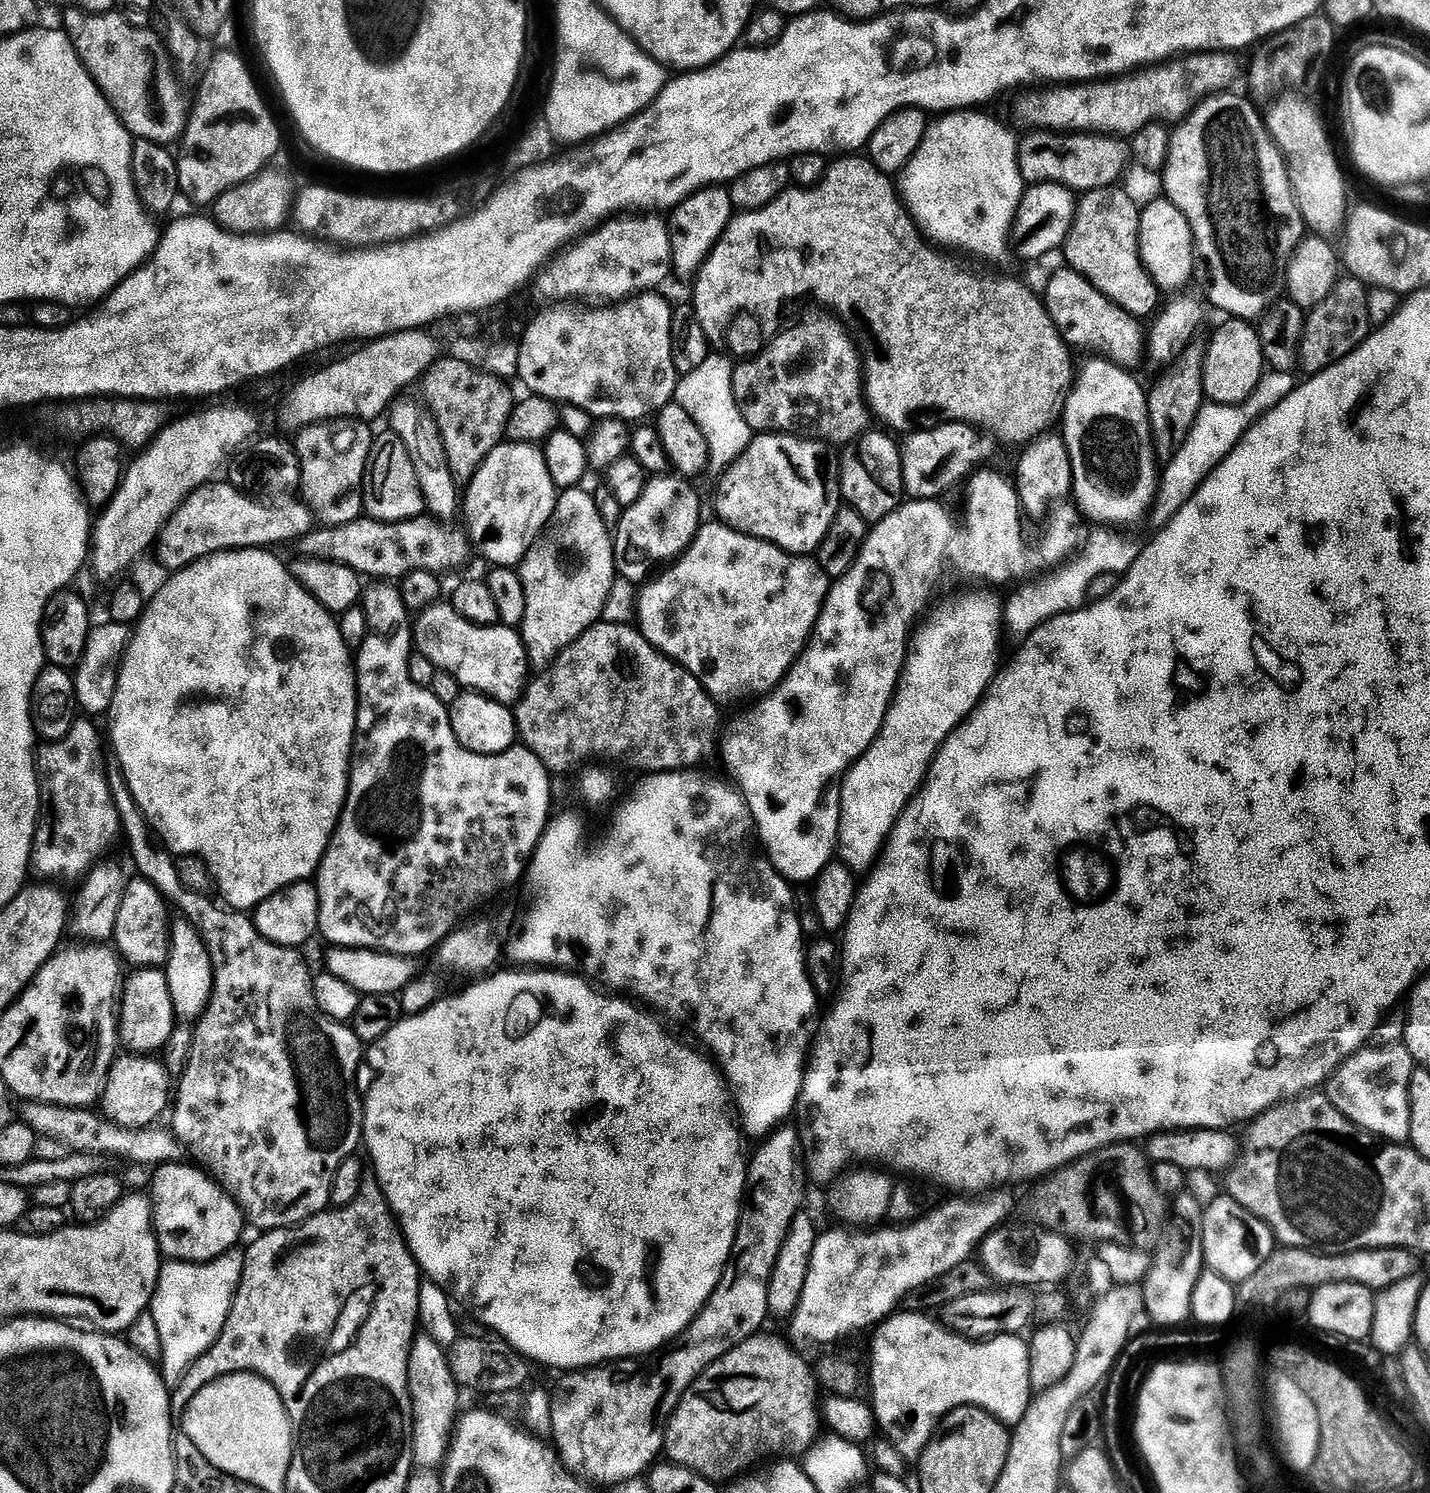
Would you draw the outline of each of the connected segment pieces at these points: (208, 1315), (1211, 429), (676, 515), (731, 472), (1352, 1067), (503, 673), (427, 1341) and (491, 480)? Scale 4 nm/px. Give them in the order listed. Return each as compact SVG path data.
M233 1250L207 1264L168 1262L161 1267L150 1311L162 1334L162 1375L165 1384L175 1386L199 1356L206 1354L220 1336L222 1326L232 1309L236 1287L244 1269L244 1252Z
M1268 370L1264 372L1261 380L1257 384L1257 388L1254 389L1250 396L1241 402L1241 404L1224 405L1211 402L1202 404L1200 413L1194 418L1193 426L1188 436L1181 442L1177 452L1165 463L1168 465L1163 465L1160 486L1156 494L1156 503L1154 505L1154 517L1156 516L1157 525L1163 526L1167 524L1169 520L1175 518L1178 514L1178 510L1182 510L1182 506L1186 506L1186 502L1190 502L1192 495L1204 485L1204 479L1232 453L1234 446L1238 446L1238 442L1250 430L1250 426L1256 423L1261 416L1266 415L1270 410L1274 410L1274 406L1278 406L1278 402L1282 402L1294 391L1297 383L1297 377L1291 372Z
M676 474L649 479L642 498L625 508L620 525L614 530L616 571L621 581L629 580L637 585L647 581L657 569L683 556L692 545L693 538L702 527L702 519L700 496L688 484L691 483L687 479Z
M756 434L753 435L750 446L735 462L725 470L719 477L720 485L716 488L716 516L715 519L732 528L736 532L741 532L747 536L753 536L759 540L765 540L771 544L776 544L783 552L790 552L793 556L807 556L815 553L820 544L826 538L830 528L830 522L836 517L836 509L841 507L842 500L839 495L828 493L828 480L824 477L824 452L825 445L819 440L806 440L799 436L785 436L783 434Z
M1368 1046L1333 1072L1326 1085L1326 1095L1358 1127L1388 1142L1404 1142L1412 1135L1412 1099L1408 1096L1408 1087L1413 1071L1414 1061L1407 1048Z
M437 602L419 613L414 624L414 636L419 651L424 652L439 671L454 674L461 689L478 692L500 704L519 704L530 680L530 665L517 629L503 626L483 628L481 624L471 624L453 610L451 603Z
M423 1334L412 1341L408 1359L408 1385L412 1399L412 1458L420 1470L443 1469L458 1428L461 1389L450 1370L446 1349Z
M505 442L497 446L491 454L486 458L486 462L482 462L482 466L478 470L478 474L472 479L472 483L467 485L466 492L468 492L468 497L463 497L462 500L462 514L464 510L464 516L468 519L468 524L466 523L466 530L470 535L471 541L476 545L480 544L480 550L484 554L485 558L489 560L489 565L498 568L516 568L517 565L523 561L524 556L532 549L533 544L535 544L537 538L540 536L541 532L547 528L550 518L554 514L556 509L556 497L558 495L558 489L556 483L553 482L550 476L550 470L546 466L546 458L544 457L543 451L535 444L517 444L515 442Z

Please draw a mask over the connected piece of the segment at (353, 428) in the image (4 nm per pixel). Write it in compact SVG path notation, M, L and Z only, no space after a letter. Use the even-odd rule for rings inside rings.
M333 420L326 424L311 424L295 437L294 447L302 470L302 500L321 525L341 528L361 519L364 476L368 473L374 439L374 432L368 428L371 427L363 420Z

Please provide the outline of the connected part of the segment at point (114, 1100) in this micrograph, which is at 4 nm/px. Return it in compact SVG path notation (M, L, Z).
M124 1054L124 1057L109 1070L108 1076L106 1072L98 1108L108 1124L120 1130L121 1128L148 1130L155 1125L152 1123L163 1114L167 1106L169 1109L168 1072L156 1058L149 1058L144 1054Z

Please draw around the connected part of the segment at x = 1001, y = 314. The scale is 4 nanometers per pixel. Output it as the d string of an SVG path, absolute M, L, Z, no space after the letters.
M848 154L829 163L826 175L817 186L807 190L797 186L789 187L787 192L782 193L774 202L770 202L770 206L757 212L733 215L728 229L724 231L724 237L714 246L708 261L701 266L695 277L694 307L709 341L713 345L725 344L729 348L727 351L736 358L751 358L758 355L763 348L767 348L781 327L780 308L786 307L791 300L796 300L807 292L813 292L824 304L841 304L844 308L853 308L868 323L868 328L872 331L877 346L880 347L880 357L867 361L866 364L866 399L871 405L871 411L878 412L889 424L887 425L889 429L897 428L898 431L907 433L913 427L912 420L918 419L919 416L937 416L935 418L937 421L968 424L989 437L997 436L1004 444L1027 446L1045 435L1051 429L1048 427L1063 417L1064 404L1074 383L1073 353L1060 337L1060 331L1050 318L1043 299L1039 295L1035 296L1026 285L1019 284L1016 280L979 280L966 269L959 268L954 261L947 260L943 254L945 255L943 251L933 247L916 227L916 221L898 195L893 177L878 166L874 166L872 161L863 155Z

